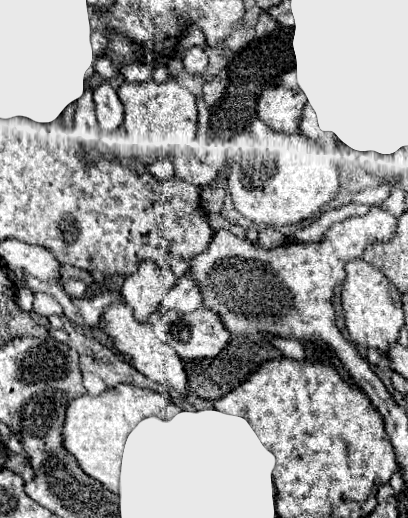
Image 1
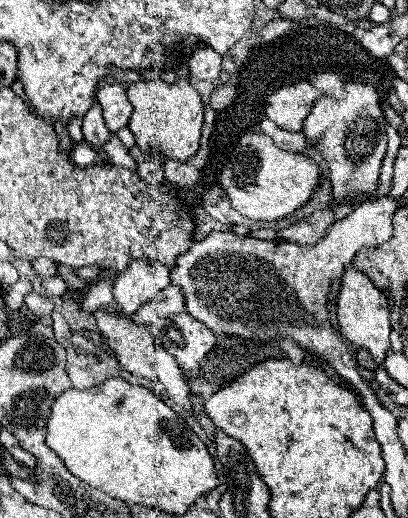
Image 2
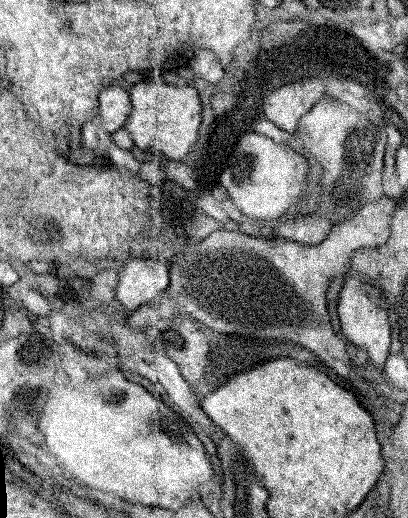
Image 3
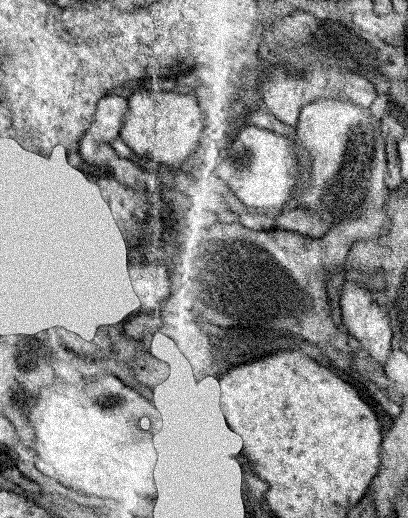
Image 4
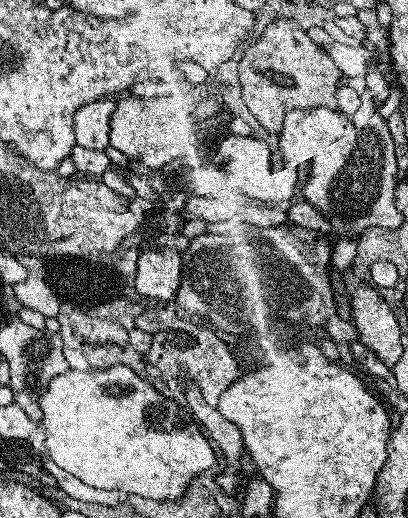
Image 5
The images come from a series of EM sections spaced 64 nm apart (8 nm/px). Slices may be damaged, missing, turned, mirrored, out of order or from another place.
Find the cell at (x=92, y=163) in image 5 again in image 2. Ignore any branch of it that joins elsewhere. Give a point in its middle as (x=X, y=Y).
(x=95, y=131)

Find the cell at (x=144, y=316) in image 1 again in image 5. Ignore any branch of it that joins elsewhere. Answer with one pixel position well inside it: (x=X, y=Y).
(x=158, y=276)

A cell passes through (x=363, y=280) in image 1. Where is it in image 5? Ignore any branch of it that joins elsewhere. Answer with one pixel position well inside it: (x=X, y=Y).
(x=379, y=328)

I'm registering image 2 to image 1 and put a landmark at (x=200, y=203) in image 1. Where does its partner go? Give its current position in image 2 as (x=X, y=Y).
(x=192, y=203)

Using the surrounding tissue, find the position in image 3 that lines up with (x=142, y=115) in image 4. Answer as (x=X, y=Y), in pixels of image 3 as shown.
(x=144, y=108)

